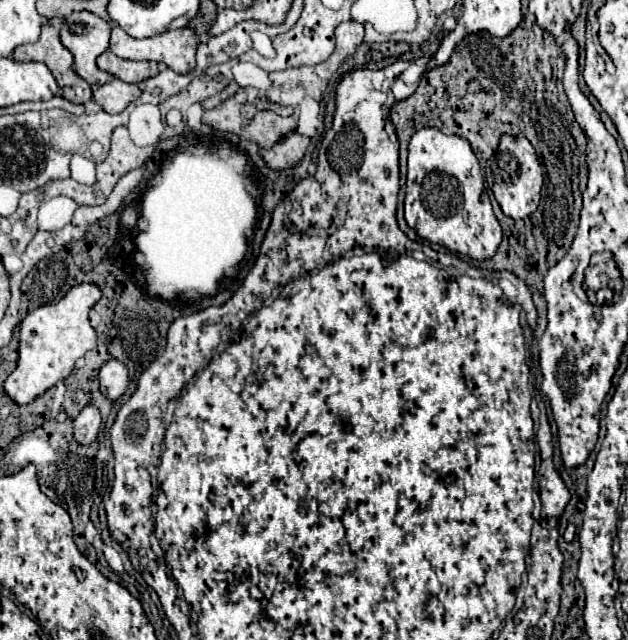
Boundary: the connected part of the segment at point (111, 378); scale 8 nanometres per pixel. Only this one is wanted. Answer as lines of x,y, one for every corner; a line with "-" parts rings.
110,359
110,361
106,361
102,365
98,381
100,381
100,391
110,401
116,401
128,389
128,369
126,369
126,365
122,361

